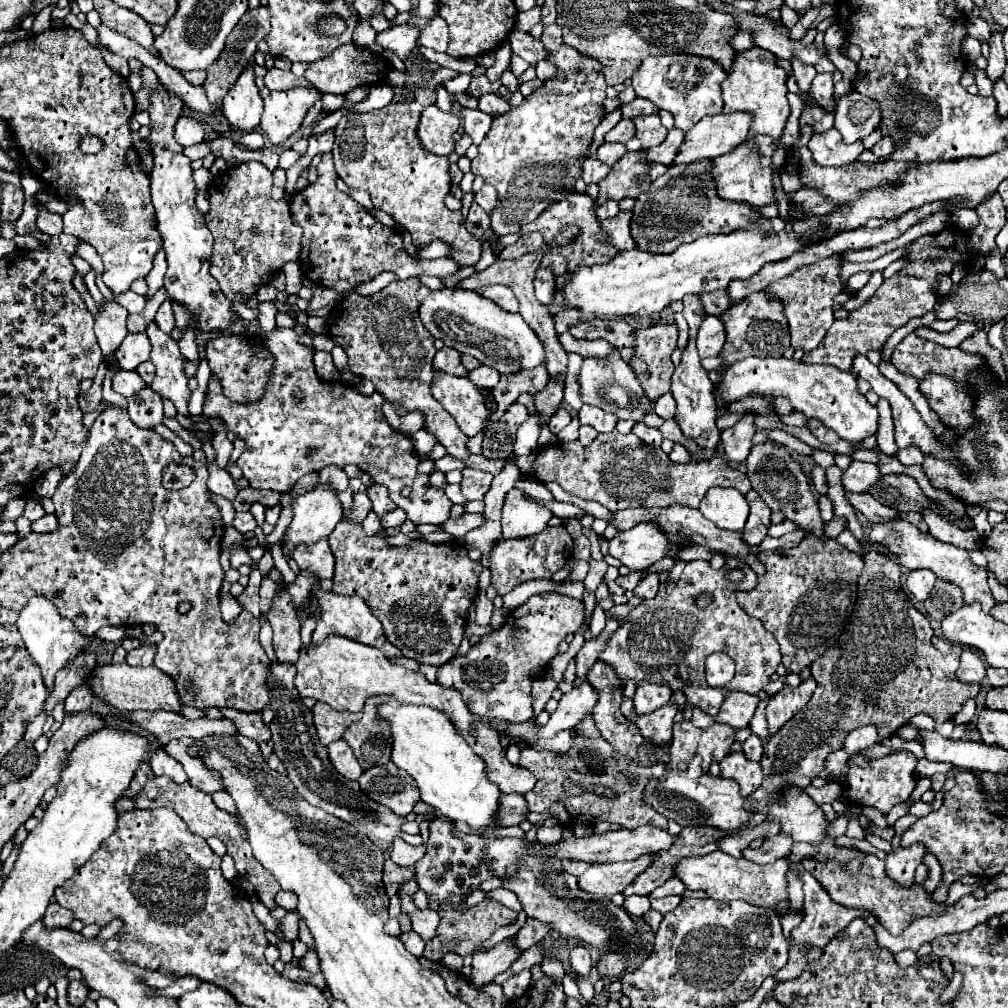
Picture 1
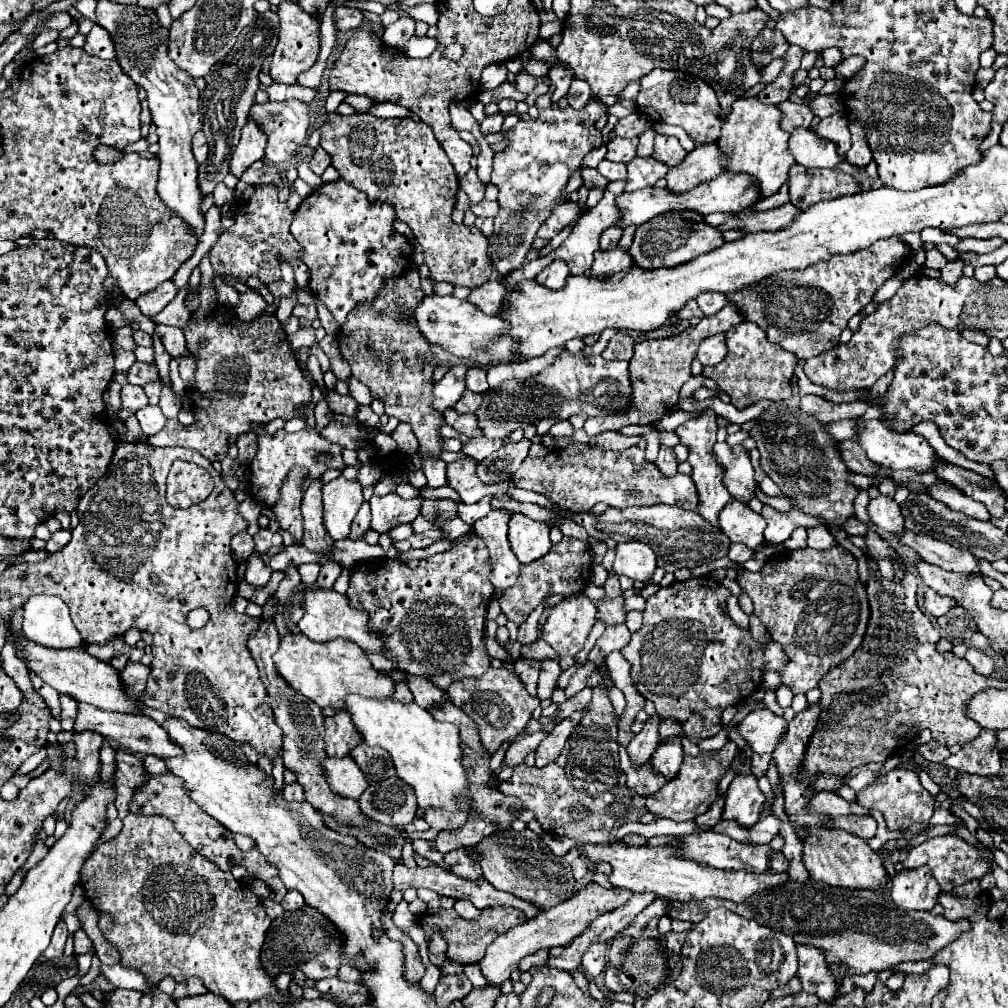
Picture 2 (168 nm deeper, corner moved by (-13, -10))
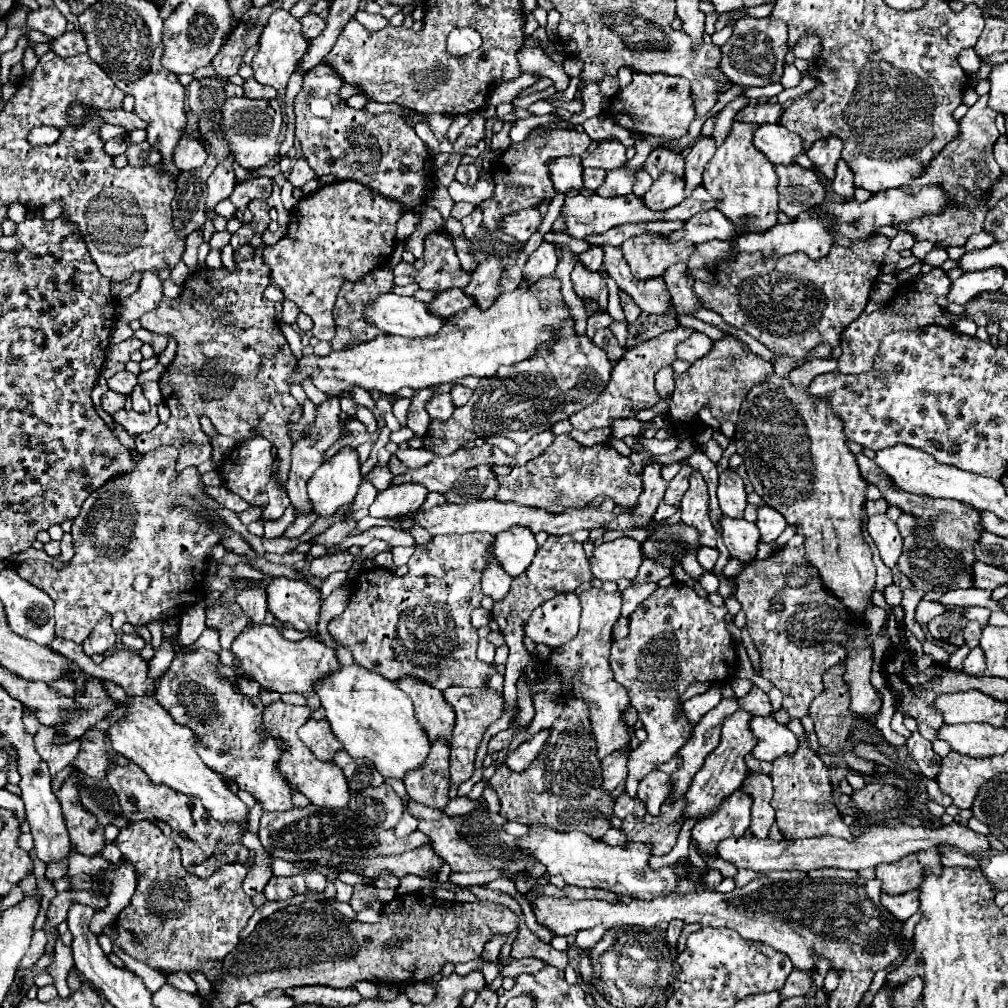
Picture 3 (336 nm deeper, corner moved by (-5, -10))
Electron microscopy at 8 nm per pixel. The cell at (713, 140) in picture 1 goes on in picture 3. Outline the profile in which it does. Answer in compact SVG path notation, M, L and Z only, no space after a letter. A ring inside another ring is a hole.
M661 174L647 194L643 194L643 200L653 210L667 210L683 202L685 198L685 178L673 176L673 174Z

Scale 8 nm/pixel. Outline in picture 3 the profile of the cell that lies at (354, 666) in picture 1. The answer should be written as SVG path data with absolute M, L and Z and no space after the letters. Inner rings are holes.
M261 624L261 626L247 626L231 644L231 650L235 652L237 660L245 674L249 674L253 680L261 684L265 690L275 692L297 692L303 696L315 696L315 682L323 680L327 674L333 674L339 670L339 660L333 648L325 646L323 642L315 640L313 636L307 636L299 642L285 640L277 628Z

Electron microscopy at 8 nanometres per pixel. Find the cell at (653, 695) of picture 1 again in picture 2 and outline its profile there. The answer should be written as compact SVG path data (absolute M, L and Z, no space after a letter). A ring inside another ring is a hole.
M651 718L649 722L645 722L643 730L639 734L635 734L635 738L627 744L627 754L631 758L633 768L639 768L641 764L645 764L647 760L651 760L653 752L659 746L659 734L657 734L657 726L659 726L659 718Z

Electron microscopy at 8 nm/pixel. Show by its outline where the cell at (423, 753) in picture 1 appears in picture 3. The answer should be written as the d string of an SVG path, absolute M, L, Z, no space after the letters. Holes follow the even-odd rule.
M353 664L343 666L335 674L317 682L315 692L319 694L325 718L329 720L333 734L343 742L343 748L353 758L369 758L383 778L403 780L407 772L417 770L427 762L431 740L423 726L419 726L415 708L397 682Z

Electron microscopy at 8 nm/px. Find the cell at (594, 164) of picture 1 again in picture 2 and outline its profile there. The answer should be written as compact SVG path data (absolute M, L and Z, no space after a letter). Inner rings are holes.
M581 166L579 174L583 178L583 186L587 186L587 188L595 188L595 186L597 188L605 188L609 184L595 168L589 168L589 166Z

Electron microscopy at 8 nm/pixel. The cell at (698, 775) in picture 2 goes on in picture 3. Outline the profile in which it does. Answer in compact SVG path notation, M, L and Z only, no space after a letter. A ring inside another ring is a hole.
M685 796L679 800L671 798L671 802L663 804L663 810L657 816L645 814L645 818L635 818L633 814L629 814L623 820L621 828L627 832L627 840L653 844L655 856L669 854L677 842L677 834L683 824L685 806L687 806Z

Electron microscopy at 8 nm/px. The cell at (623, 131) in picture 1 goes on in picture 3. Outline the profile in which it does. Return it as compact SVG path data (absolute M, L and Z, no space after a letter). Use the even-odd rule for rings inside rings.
M603 140L599 142L597 150L593 150L587 158L583 158L583 166L593 166L593 168L603 168L603 170L619 168L627 162L625 150L627 148L619 140Z

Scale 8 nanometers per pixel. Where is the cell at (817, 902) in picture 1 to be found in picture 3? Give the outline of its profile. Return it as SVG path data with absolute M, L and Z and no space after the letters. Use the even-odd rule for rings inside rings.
M793 968L793 972L789 974L783 990L779 992L781 998L791 998L791 996L803 996L803 994L809 994L813 988L813 980L811 980L811 974L809 972L803 972L803 970L797 970Z

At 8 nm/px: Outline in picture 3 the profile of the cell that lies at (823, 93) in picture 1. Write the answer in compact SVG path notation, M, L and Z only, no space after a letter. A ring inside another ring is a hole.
M831 134L819 142L813 142L811 150L807 150L807 156L813 160L815 168L827 180L831 180L835 176L835 166L837 166L837 160L841 156L841 150L843 150L843 142L839 142L839 138L835 138Z

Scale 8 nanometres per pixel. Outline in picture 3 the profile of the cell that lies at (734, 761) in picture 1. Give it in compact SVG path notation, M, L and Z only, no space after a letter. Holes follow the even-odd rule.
M735 790L735 794L723 798L723 806L719 806L711 818L703 818L703 822L695 824L691 830L693 840L697 840L701 850L715 856L717 842L731 836L743 836L747 832L751 822L751 806L753 798L743 790Z

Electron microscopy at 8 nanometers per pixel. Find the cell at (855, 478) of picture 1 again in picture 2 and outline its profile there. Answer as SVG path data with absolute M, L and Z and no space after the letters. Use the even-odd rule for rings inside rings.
M877 496L869 502L869 516L873 524L889 534L901 536L903 534L903 516L897 502L889 496Z

